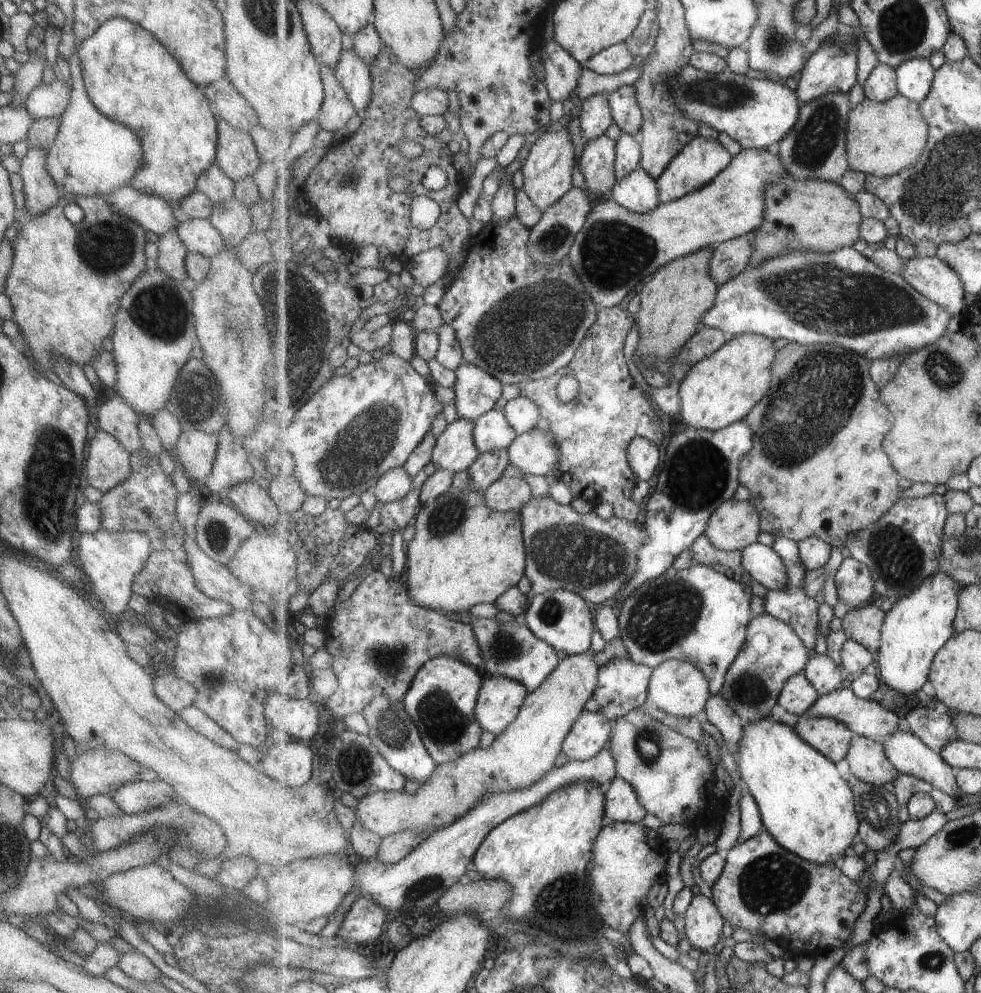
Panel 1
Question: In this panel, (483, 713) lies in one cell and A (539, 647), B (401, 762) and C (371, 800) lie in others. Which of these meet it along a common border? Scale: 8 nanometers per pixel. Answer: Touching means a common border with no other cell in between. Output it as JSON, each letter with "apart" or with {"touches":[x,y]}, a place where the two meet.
{"A":{"touches":[512,678]},"B":"apart","C":{"touches":[515,718]}}

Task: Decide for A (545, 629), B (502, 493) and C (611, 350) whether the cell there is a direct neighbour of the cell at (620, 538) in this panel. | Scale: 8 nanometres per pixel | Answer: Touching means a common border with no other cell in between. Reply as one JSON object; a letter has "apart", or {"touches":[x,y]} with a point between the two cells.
{"A":{"touches":[568,589]},"B":{"touches":[525,504]},"C":{"touches":[623,517]}}

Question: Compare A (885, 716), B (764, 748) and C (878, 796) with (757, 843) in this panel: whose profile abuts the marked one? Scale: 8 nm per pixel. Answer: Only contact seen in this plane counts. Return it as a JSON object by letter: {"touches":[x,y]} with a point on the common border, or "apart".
{"A":"apart","B":{"touches":[792,852]},"C":{"touches":[892,841]}}

